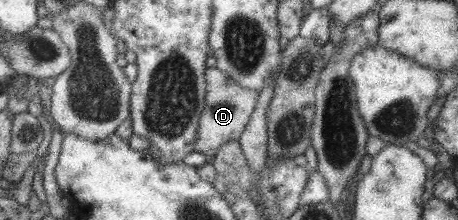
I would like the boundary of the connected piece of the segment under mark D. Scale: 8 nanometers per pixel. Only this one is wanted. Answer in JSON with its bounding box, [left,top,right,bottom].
[194,67,259,158]

